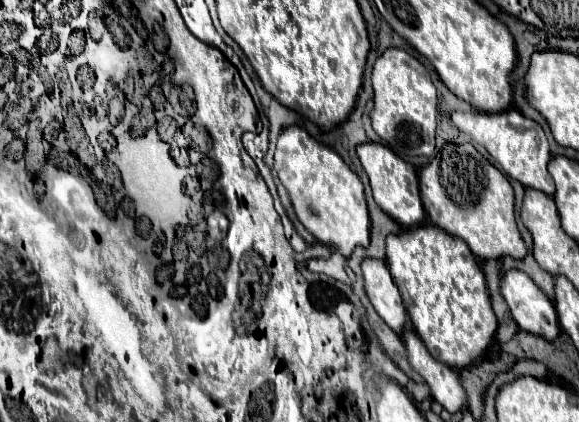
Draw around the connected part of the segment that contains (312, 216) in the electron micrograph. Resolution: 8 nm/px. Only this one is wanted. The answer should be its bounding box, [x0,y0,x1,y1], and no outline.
[275,126,369,256]

